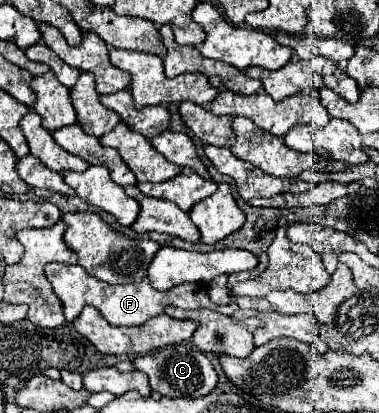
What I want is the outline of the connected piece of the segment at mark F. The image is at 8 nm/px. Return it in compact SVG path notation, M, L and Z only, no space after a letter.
M47 264L45 266L45 276L47 280L51 282L53 286L53 292L59 296L59 300L63 302L63 308L65 308L65 318L67 322L73 322L79 312L83 310L85 304L91 304L95 306L109 324L113 326L141 326L145 324L147 320L163 314L165 306L173 304L173 306L179 306L179 308L209 308L209 310L217 310L221 314L233 314L239 306L235 302L227 304L227 306L217 306L209 300L207 296L207 288L203 284L179 284L171 290L165 290L165 292L159 292L159 290L153 290L151 284L149 284L149 278L143 278L141 282L133 282L133 284L107 284L107 282L101 282L93 276L89 276L85 272L85 268L81 268L79 264L77 266L67 266L67 264Z

